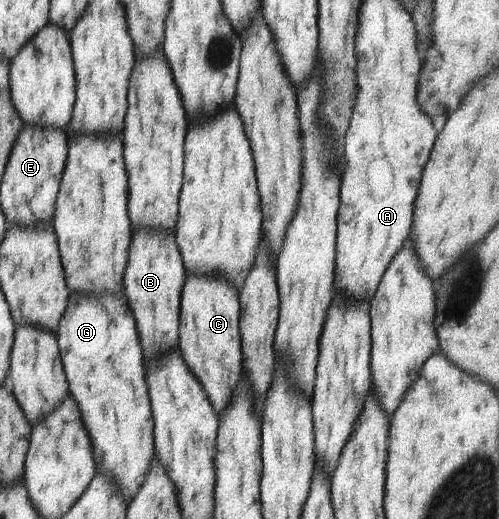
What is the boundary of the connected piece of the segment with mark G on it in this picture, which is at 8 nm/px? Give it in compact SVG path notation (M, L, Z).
M108 292L98 297L80 293L72 294L68 310L60 323L57 339L69 380L69 392L82 406L82 420L93 440L97 470L109 473L109 476L117 482L121 492L125 493L125 498L131 503L146 482L157 452L144 349L137 329L137 320L129 307L125 292Z

